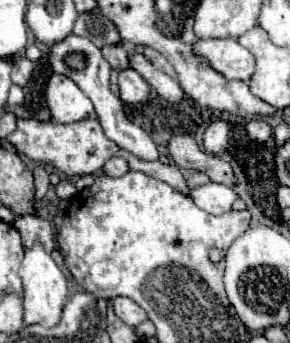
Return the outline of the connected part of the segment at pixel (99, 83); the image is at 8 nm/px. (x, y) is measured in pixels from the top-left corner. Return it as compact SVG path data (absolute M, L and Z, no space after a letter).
M70 34L68 38L64 38L62 42L56 42L52 48L50 48L50 64L52 64L52 70L58 72L58 74L64 74L68 78L72 78L78 88L92 100L94 104L94 110L98 114L98 122L104 130L104 134L116 144L120 146L122 150L134 154L136 158L140 160L158 160L160 158L160 152L156 148L156 144L152 142L152 138L136 124L132 124L126 116L124 116L124 110L122 110L122 100L112 92L110 88L110 66L108 66L108 60L102 56L100 48L94 46L92 42L88 42L88 38L80 38L76 34Z

